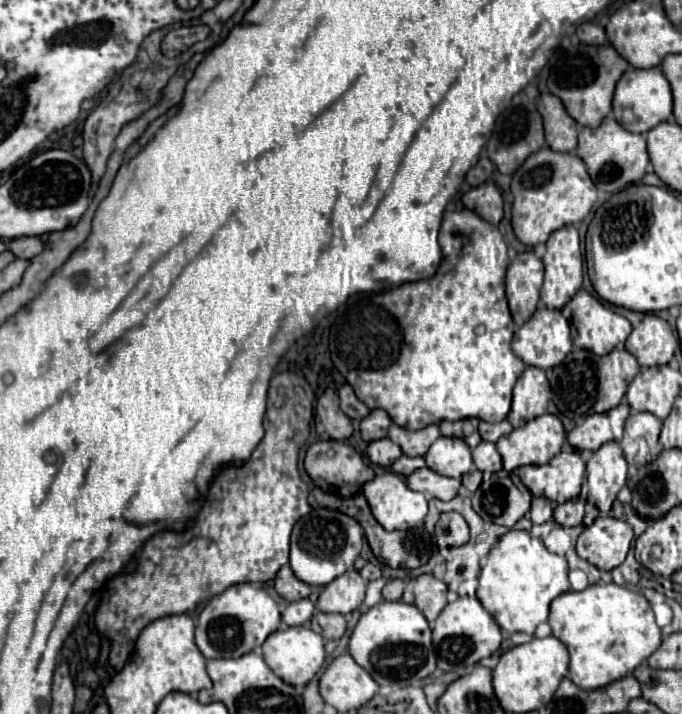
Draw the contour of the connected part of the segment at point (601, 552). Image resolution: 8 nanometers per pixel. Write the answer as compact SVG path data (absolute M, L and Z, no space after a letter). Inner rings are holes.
M597 518L587 526L577 540L577 554L597 566L599 570L613 570L619 566L633 540L633 528L625 520Z

